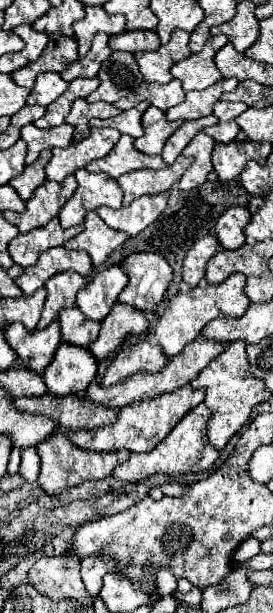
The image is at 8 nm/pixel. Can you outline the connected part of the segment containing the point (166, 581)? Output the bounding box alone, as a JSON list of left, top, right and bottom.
[156,569,176,595]

